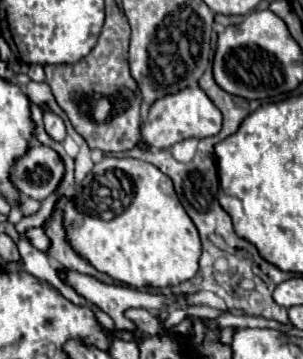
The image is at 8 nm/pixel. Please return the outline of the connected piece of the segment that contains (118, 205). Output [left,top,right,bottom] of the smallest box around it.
[64,157,200,287]

